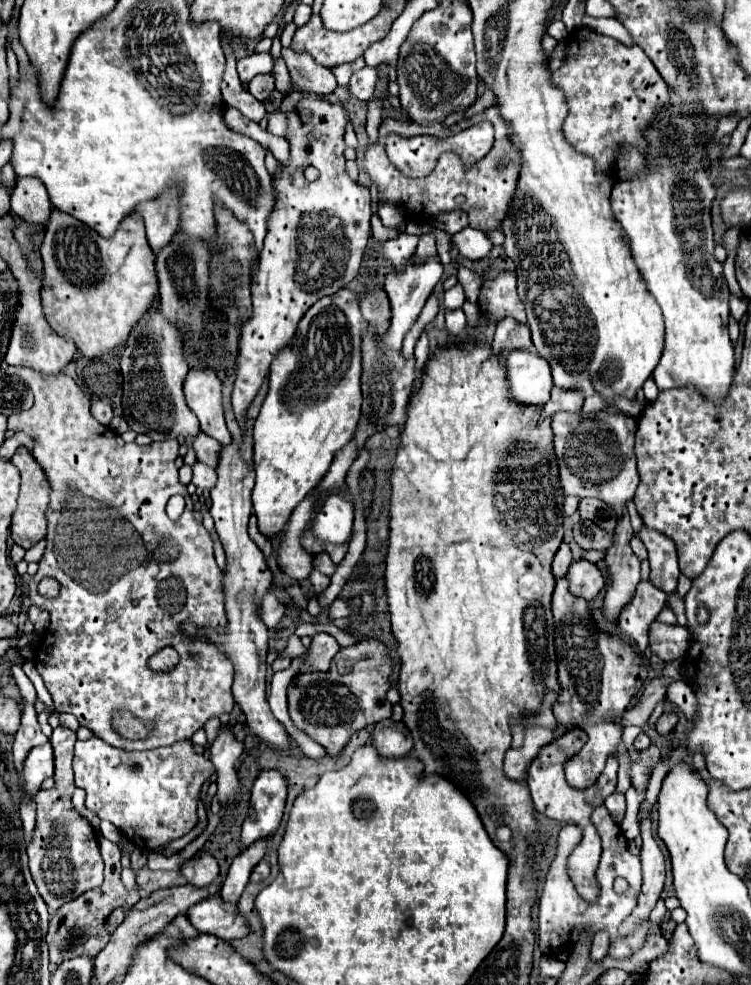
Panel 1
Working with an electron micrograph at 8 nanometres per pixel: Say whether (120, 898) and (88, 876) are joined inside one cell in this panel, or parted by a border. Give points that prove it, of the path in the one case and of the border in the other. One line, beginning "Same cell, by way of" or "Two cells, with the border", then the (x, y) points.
Two cells, with the border (51, 915), (57, 912), (57, 909), (65, 903), (103, 884), (104, 861), (100, 854), (99, 837)

